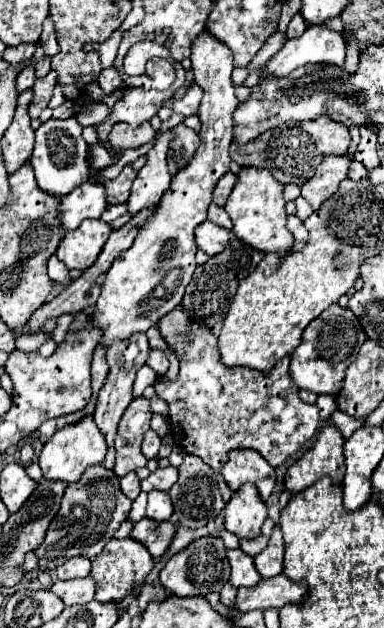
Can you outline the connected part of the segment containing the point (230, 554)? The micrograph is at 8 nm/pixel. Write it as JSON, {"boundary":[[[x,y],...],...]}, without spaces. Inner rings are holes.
{"boundary":[[[227,550],[227,558],[231,564],[231,580],[229,582],[235,588],[255,586],[261,580],[259,572],[255,570],[253,558],[247,556],[243,550]]]}

